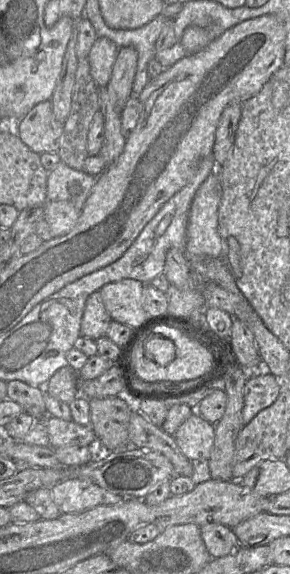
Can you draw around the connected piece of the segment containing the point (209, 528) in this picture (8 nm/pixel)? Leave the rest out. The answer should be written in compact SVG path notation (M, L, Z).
M216 523L200 526L205 547L212 558L220 558L232 554L239 547L239 542L232 529Z

